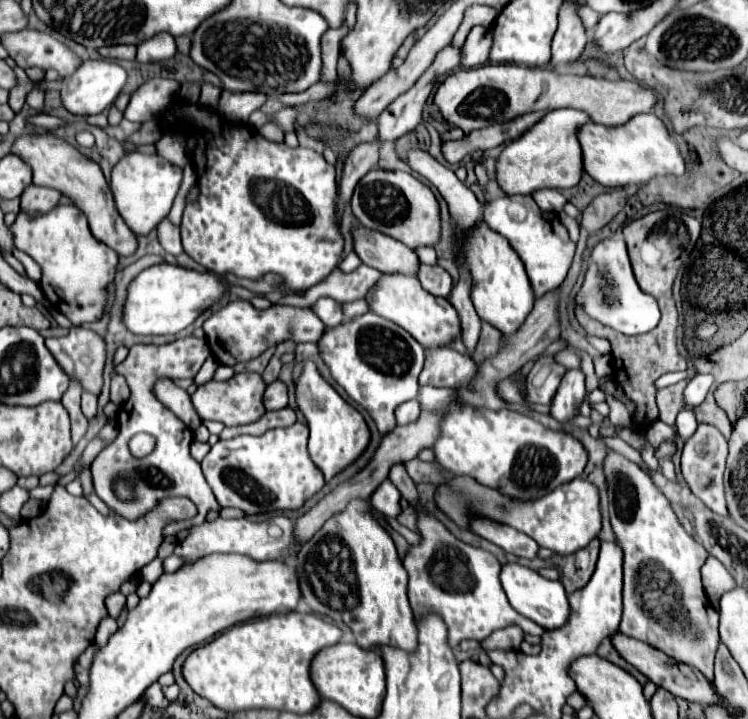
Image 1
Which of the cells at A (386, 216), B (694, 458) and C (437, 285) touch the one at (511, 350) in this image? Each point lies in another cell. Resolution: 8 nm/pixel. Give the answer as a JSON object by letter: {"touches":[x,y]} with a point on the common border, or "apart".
{"A":"apart","B":"apart","C":"apart"}

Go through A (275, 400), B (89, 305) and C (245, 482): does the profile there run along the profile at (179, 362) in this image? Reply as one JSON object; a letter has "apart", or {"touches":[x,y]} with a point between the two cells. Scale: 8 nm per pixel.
{"A":"apart","B":"apart","C":{"touches":[209,485]}}

